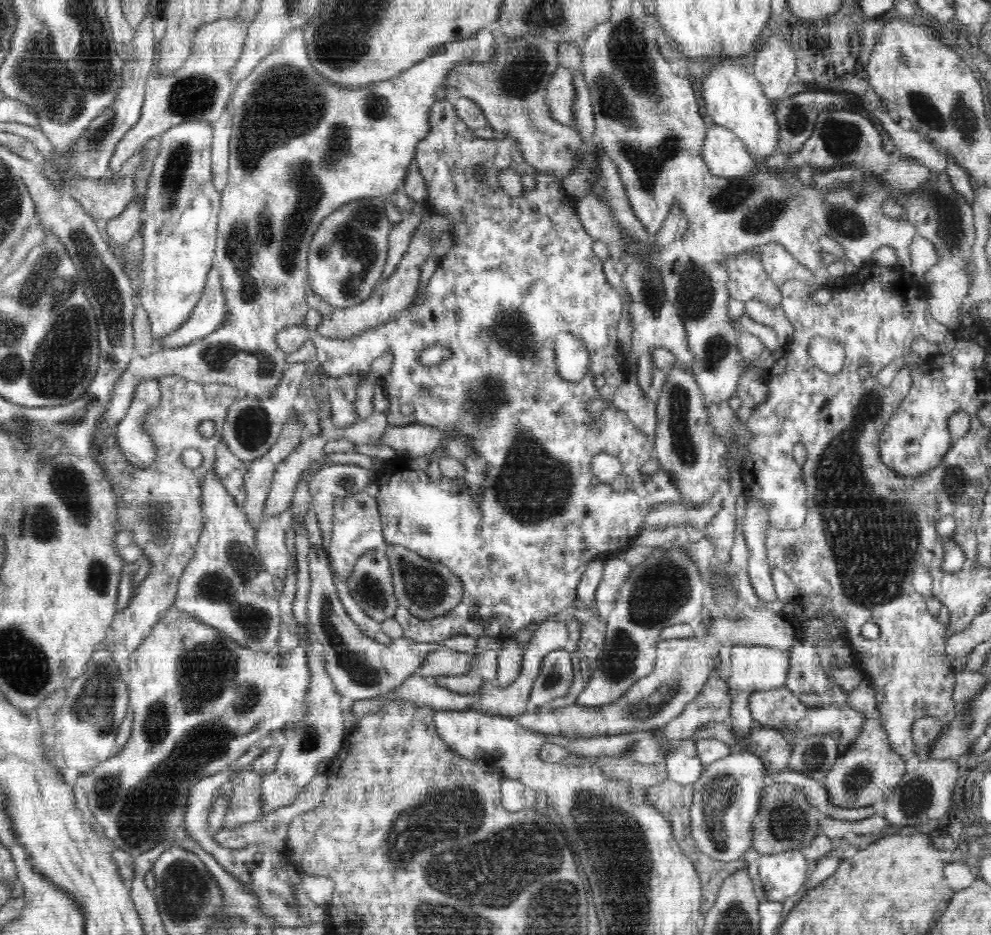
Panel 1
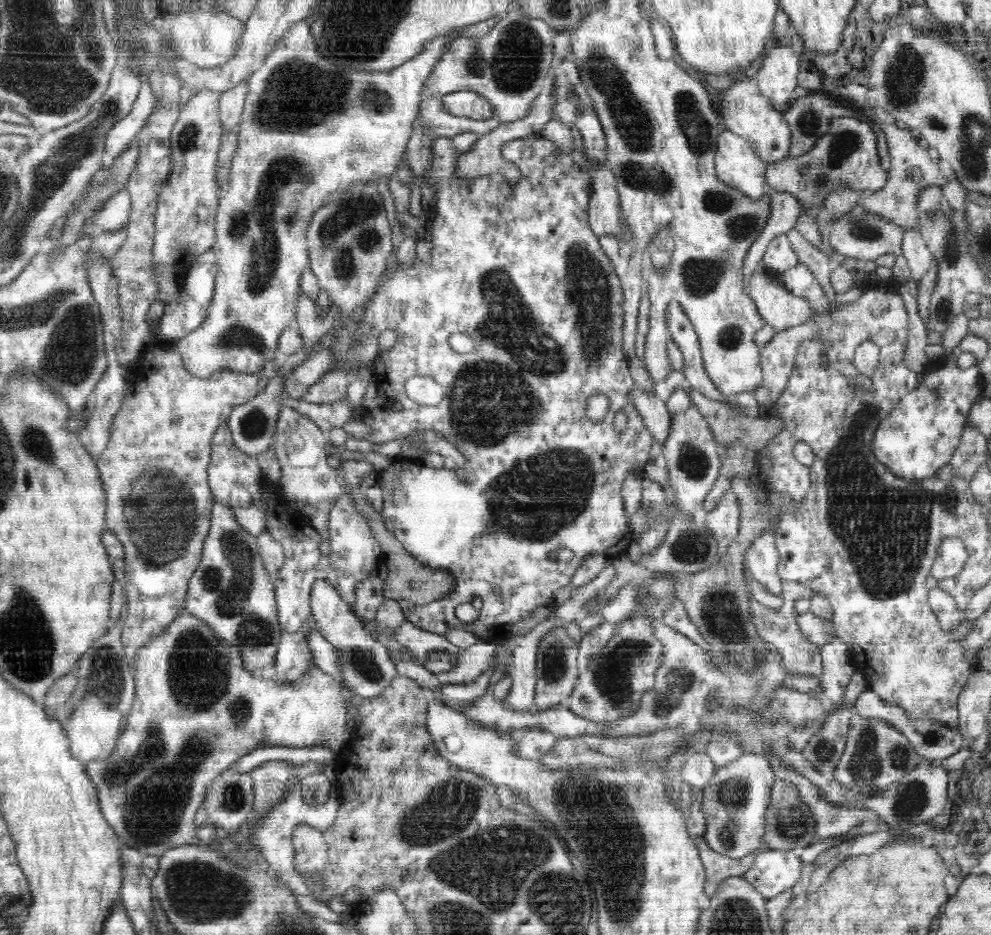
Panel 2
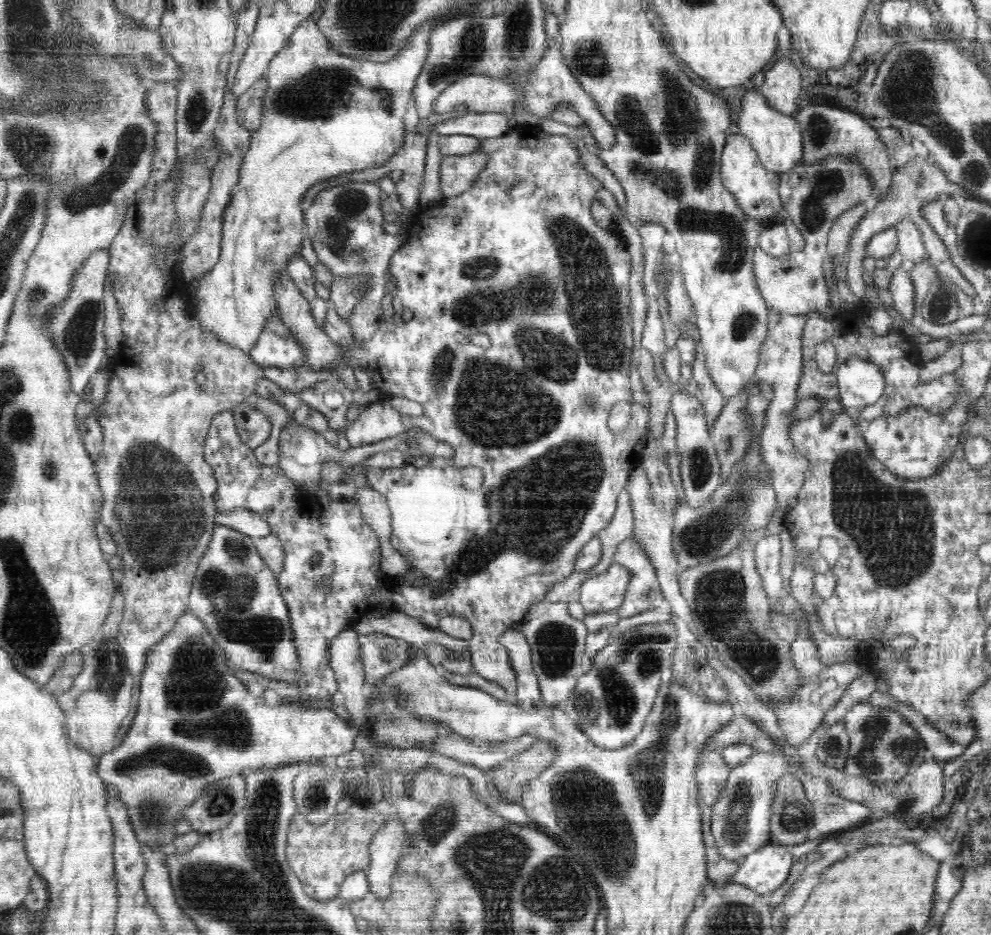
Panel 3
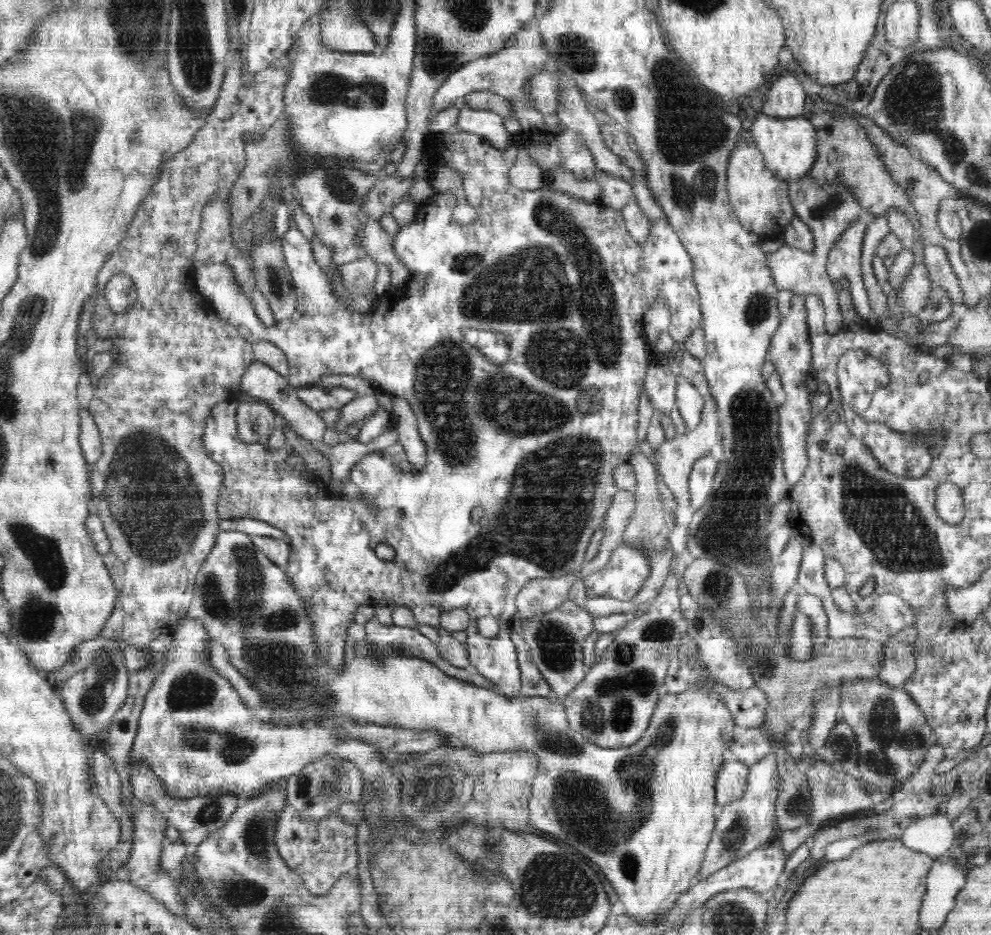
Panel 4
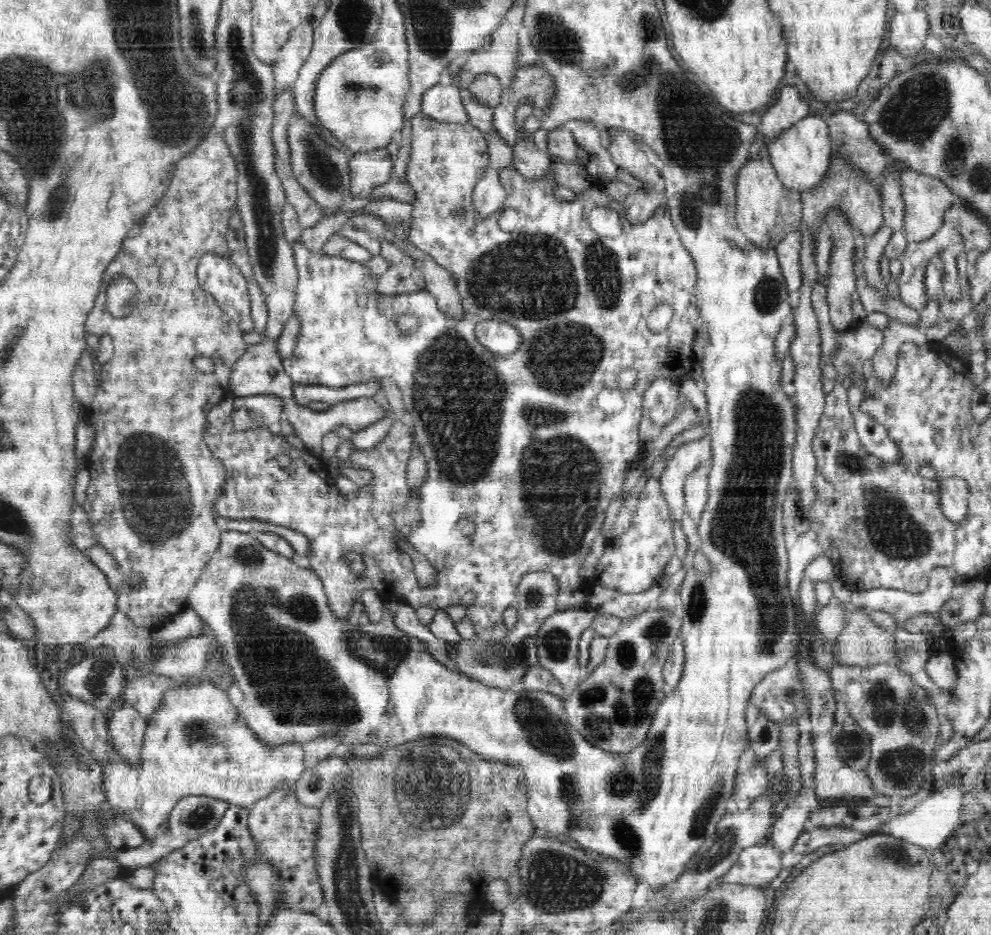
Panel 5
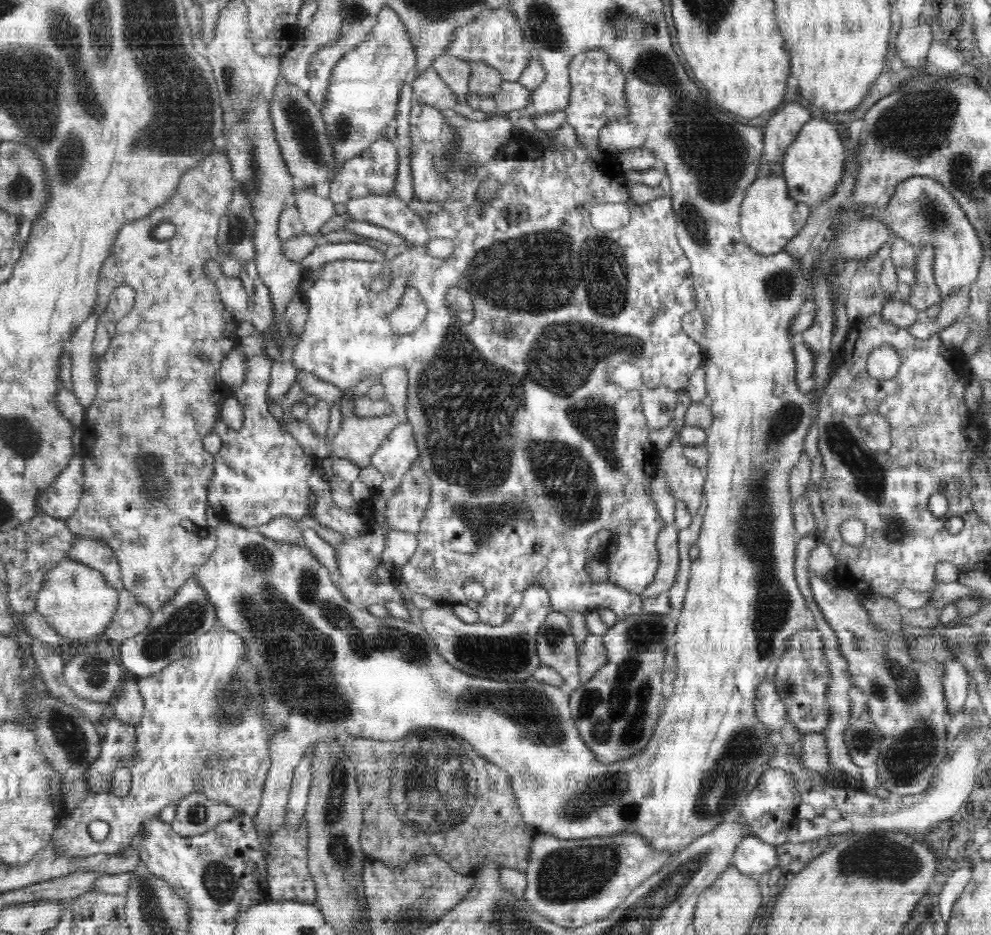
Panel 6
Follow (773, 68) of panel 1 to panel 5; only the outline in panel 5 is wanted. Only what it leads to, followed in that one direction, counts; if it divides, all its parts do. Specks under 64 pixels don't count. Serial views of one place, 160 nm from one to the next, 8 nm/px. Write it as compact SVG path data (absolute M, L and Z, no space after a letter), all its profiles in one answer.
M786 86L780 90L778 100L762 116L762 137L764 142L777 137L782 130L794 126L808 116L809 105L802 99L796 87Z

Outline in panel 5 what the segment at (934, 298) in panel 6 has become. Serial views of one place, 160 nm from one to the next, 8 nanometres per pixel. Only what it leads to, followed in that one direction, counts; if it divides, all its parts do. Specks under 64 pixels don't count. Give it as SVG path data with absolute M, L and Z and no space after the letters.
M944 224L928 240L907 246L901 258L902 274L895 280L898 284L898 295L902 304L921 311L930 300L925 293L924 279L928 262L938 252L956 244L959 232L954 233L954 226Z

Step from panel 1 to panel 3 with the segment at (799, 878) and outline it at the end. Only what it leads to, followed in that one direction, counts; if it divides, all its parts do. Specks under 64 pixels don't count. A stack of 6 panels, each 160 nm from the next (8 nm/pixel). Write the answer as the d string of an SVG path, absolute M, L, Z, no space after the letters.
M771 841L747 854L738 872L734 872L732 878L726 878L725 884L741 884L768 897L786 882L793 862L790 846Z

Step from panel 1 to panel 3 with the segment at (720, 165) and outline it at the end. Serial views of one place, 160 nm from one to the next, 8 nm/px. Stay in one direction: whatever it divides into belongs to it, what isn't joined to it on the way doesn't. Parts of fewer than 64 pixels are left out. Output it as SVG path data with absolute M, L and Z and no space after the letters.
M730 135L721 154L720 172L724 186L736 197L740 209L748 217L758 220L763 226L770 218L776 218L775 214L783 206L779 197L779 173L772 173L761 165L749 138Z

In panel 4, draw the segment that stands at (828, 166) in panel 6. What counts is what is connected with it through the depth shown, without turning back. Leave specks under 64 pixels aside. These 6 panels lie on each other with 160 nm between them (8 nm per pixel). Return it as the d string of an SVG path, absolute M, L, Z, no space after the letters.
M762 112L752 122L752 128L748 134L748 140L753 142L763 154L767 169L775 177L787 183L794 182L809 173L816 158L816 137L816 129L810 123L808 116L778 118Z

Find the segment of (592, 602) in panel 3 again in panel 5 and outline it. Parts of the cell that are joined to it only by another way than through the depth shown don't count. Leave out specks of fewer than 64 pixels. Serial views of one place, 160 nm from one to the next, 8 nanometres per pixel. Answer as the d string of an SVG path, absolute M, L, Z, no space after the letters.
M649 478L639 493L638 505L628 530L612 538L595 568L595 577L600 585L624 594L636 594L648 590L662 578L664 567L675 555L675 542L671 509L661 490L660 482Z

